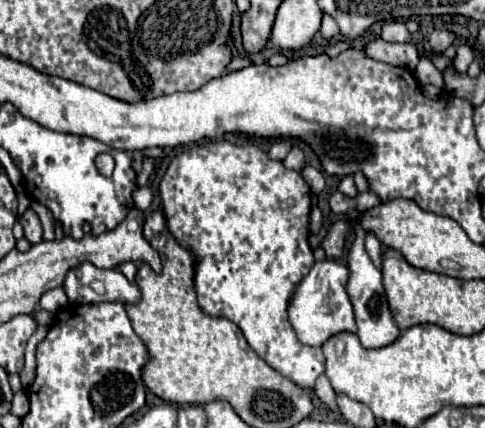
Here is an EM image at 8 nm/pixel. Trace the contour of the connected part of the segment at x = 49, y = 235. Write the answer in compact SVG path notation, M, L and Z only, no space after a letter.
M33 201L30 208L34 210L41 221L43 227L43 240L52 241L55 239L55 220L53 219L52 213L41 203Z

